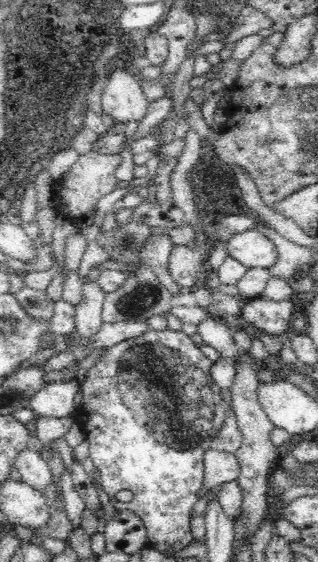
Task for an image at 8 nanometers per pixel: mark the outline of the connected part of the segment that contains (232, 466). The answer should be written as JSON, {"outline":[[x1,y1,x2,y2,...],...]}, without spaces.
{"outline":[[209,448,204,454,204,482,197,491,197,499,204,497,211,487,236,481,240,473,239,460,235,454]]}

